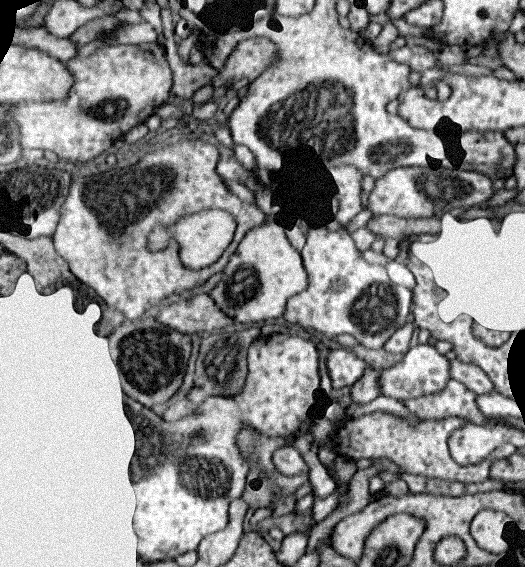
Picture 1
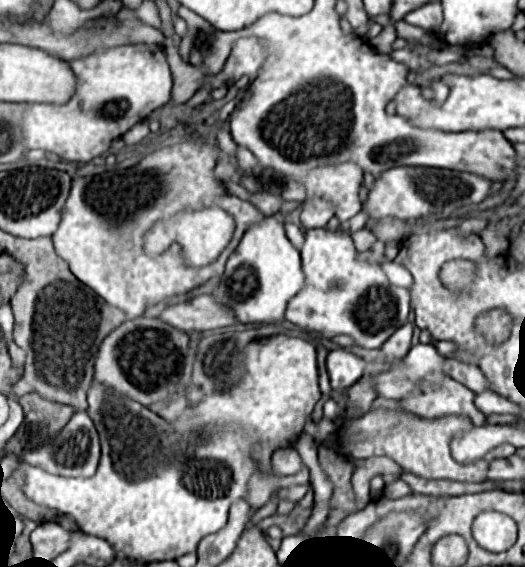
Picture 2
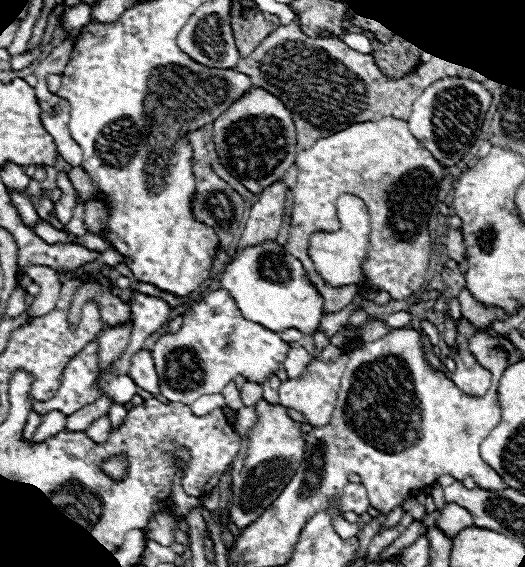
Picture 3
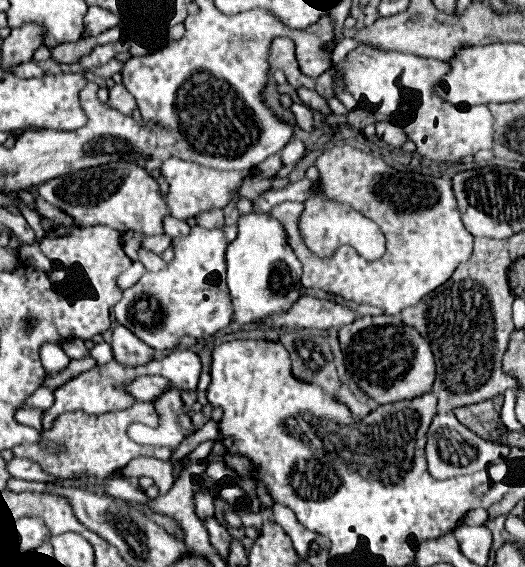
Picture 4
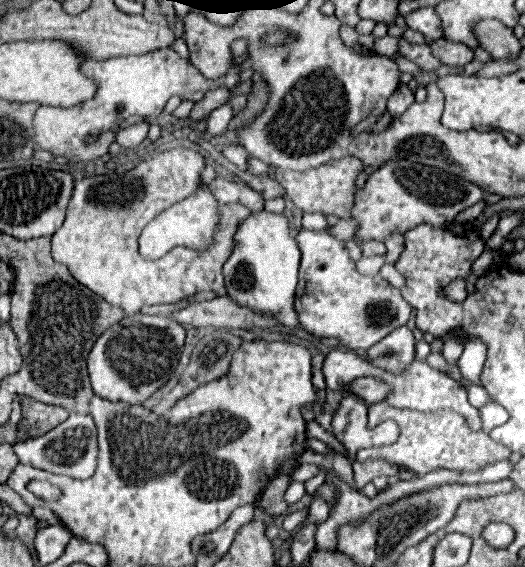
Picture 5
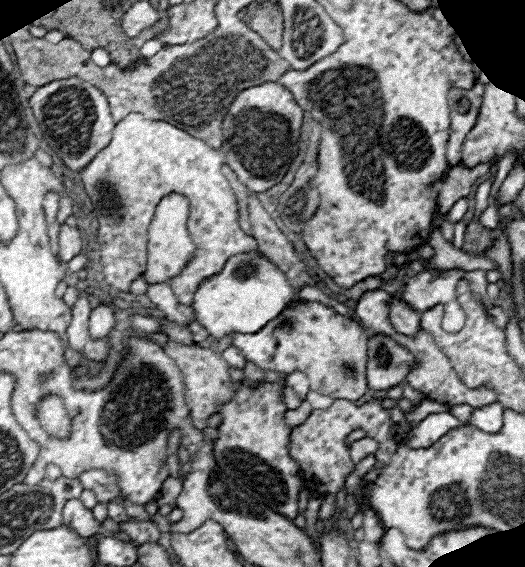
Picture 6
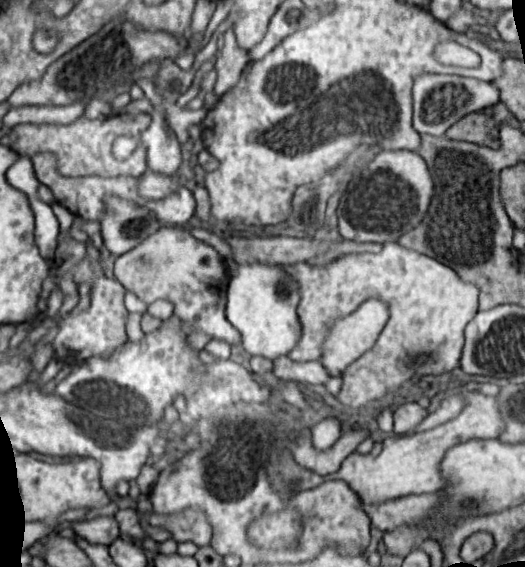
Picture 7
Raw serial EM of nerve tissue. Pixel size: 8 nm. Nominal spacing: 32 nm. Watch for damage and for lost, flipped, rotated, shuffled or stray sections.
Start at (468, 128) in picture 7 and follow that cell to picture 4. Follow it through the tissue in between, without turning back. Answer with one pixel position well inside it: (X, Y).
(484, 419)

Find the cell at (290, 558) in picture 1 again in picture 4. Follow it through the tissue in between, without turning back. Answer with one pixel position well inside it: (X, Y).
(236, 558)

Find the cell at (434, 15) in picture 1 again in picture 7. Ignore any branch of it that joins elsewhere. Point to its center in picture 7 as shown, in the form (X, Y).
(130, 558)

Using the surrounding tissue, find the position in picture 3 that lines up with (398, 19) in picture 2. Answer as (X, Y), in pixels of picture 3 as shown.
(429, 530)

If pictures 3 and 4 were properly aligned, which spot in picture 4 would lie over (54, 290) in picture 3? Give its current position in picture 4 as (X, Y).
(156, 463)

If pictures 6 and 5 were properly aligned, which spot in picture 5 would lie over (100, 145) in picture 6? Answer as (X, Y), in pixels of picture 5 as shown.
(63, 211)

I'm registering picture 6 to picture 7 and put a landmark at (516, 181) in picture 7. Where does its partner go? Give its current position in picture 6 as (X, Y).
(199, 17)

